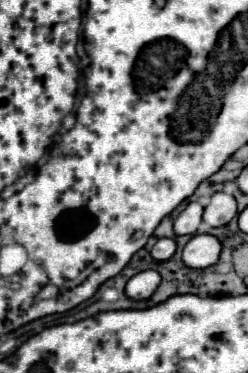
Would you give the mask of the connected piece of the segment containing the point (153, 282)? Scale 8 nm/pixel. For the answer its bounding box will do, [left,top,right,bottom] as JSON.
[126,270,160,300]

